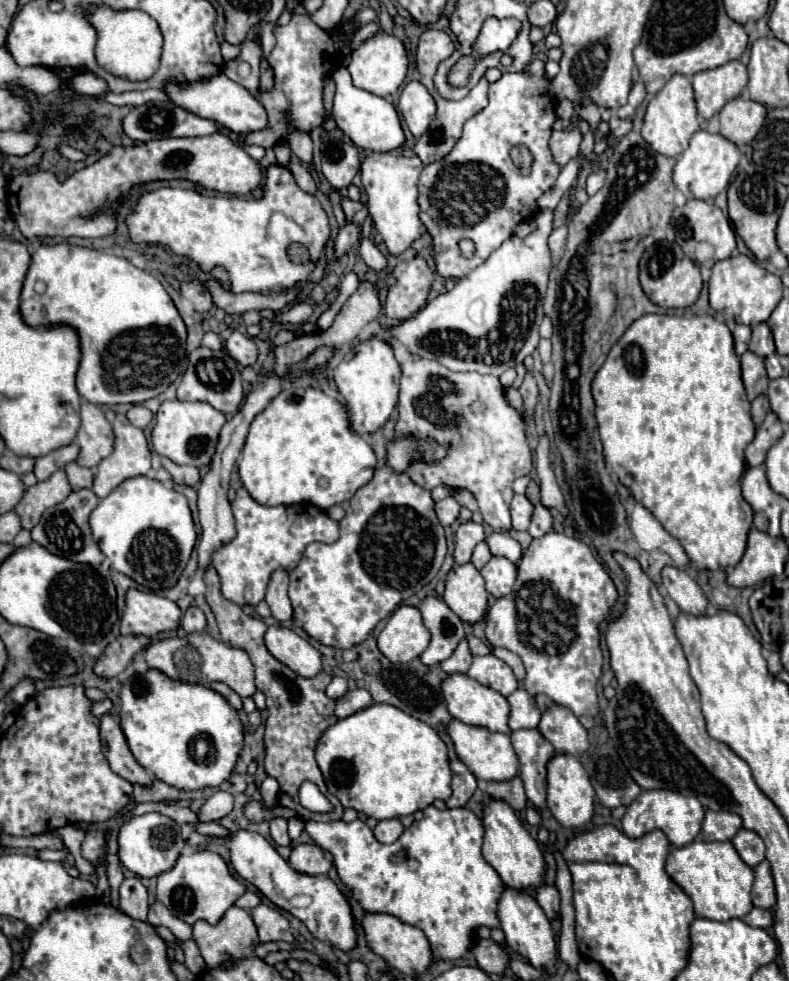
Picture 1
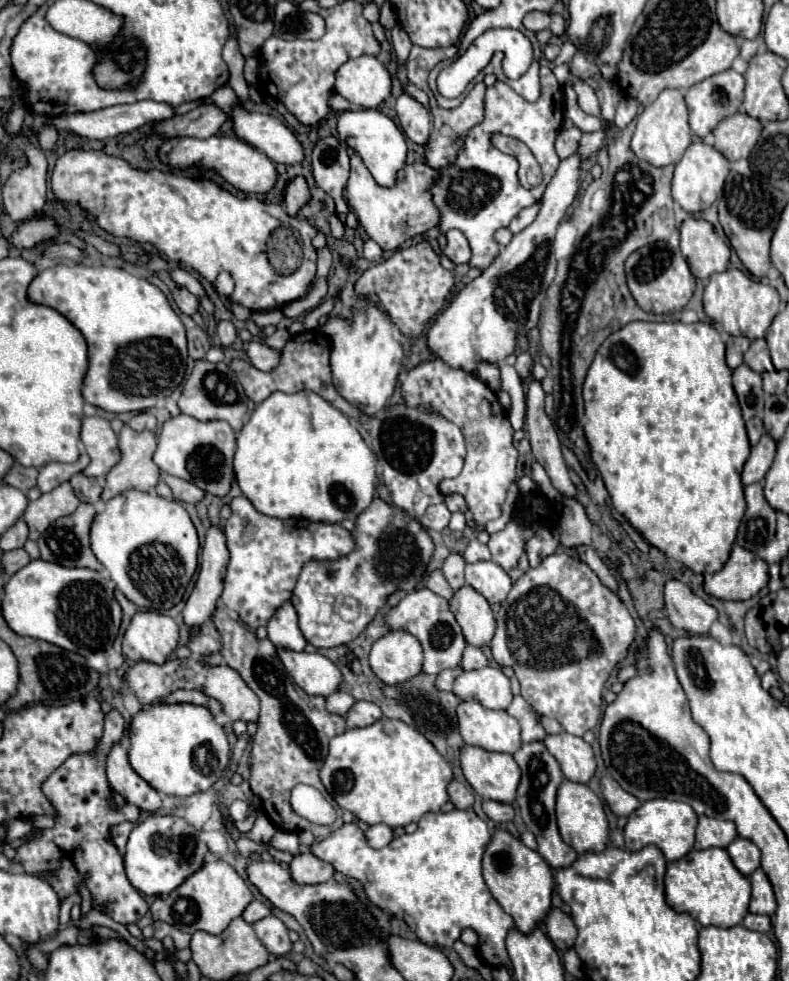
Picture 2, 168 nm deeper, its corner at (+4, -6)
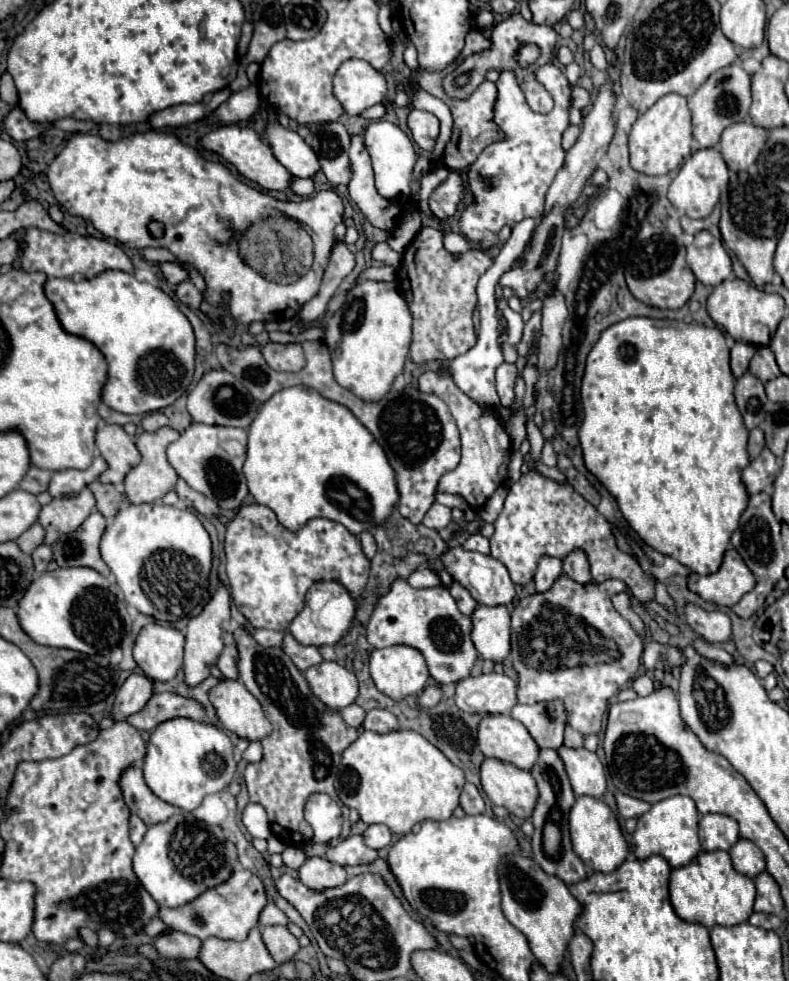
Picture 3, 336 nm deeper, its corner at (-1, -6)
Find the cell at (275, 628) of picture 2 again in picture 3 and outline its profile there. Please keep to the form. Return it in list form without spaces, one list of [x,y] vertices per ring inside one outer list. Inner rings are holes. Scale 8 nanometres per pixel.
[[[289,633],[285,635],[283,651],[291,657],[291,661],[293,661],[301,671],[307,671],[311,665],[319,665],[319,663],[323,661],[323,657],[321,657],[321,653],[319,653],[317,647],[299,645]]]

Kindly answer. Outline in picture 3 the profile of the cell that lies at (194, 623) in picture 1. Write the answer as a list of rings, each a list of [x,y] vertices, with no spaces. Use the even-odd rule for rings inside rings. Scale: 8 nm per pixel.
[[[225,645],[219,661],[217,661],[219,671],[225,675],[225,679],[239,679],[239,671],[237,671],[237,647]]]

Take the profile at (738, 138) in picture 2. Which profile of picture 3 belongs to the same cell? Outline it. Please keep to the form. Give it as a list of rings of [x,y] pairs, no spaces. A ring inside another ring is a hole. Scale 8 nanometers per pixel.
[[[753,123],[729,125],[721,135],[721,155],[731,171],[745,171],[753,165],[767,141],[767,131]]]

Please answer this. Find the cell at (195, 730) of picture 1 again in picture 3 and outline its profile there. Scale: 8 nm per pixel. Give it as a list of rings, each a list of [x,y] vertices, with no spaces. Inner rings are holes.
[[[181,717],[155,727],[147,743],[143,773],[149,789],[159,799],[185,811],[195,811],[207,795],[223,791],[233,781],[235,767],[233,743],[221,729]]]

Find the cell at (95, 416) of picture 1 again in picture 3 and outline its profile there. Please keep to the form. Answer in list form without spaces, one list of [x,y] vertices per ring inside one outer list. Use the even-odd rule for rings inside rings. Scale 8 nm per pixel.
[[[103,425],[97,429],[95,441],[101,455],[109,463],[109,469],[99,477],[99,481],[121,485],[127,475],[127,465],[133,469],[141,461],[133,437],[129,437],[119,425]]]

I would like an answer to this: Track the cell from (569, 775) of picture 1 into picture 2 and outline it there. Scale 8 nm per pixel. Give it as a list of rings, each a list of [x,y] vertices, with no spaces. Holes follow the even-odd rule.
[[[562,781],[558,787],[558,797],[556,797],[556,821],[562,839],[576,851],[576,853],[586,853],[586,851],[602,851],[608,845],[608,821],[604,815],[604,807],[594,791],[588,789],[588,785],[574,783],[574,781]]]

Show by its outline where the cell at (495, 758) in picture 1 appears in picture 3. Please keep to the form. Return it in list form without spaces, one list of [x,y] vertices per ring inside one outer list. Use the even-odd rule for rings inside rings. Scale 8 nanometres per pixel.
[[[485,759],[481,765],[481,785],[493,805],[505,807],[519,819],[529,819],[539,791],[531,773],[497,759]]]

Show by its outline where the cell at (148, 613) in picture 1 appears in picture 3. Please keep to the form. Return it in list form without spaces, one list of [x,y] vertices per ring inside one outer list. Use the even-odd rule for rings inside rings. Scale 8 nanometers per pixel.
[[[151,623],[137,635],[133,657],[149,679],[167,683],[183,667],[183,641],[177,629]]]

